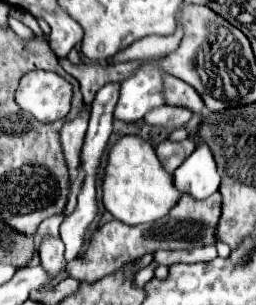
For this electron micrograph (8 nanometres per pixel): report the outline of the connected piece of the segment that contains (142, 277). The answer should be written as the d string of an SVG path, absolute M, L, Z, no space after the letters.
M150 263L146 269L142 269L142 271L136 273L136 277L134 277L134 287L136 287L136 289L140 289L142 285L146 285L146 283L154 277L154 273L152 273L154 267L156 267L156 263Z

